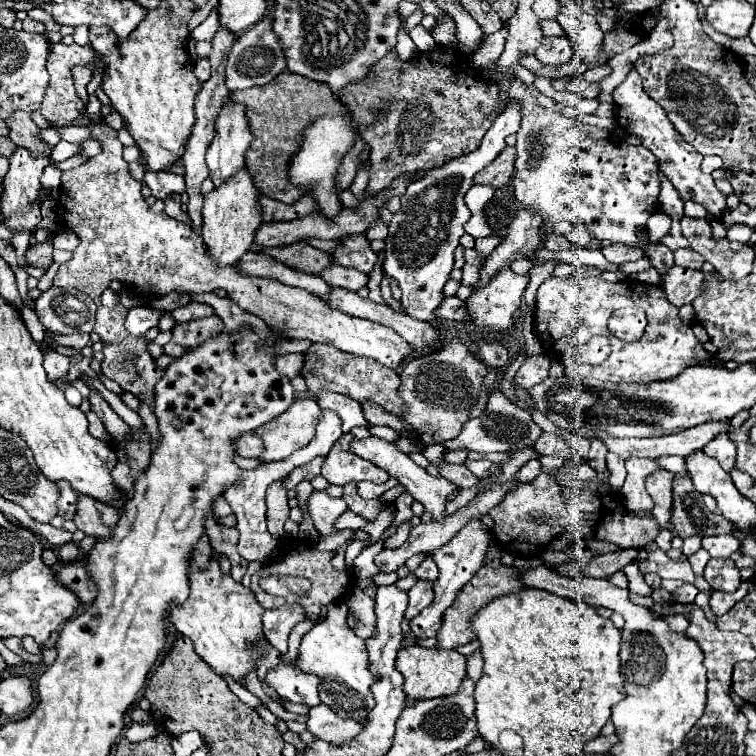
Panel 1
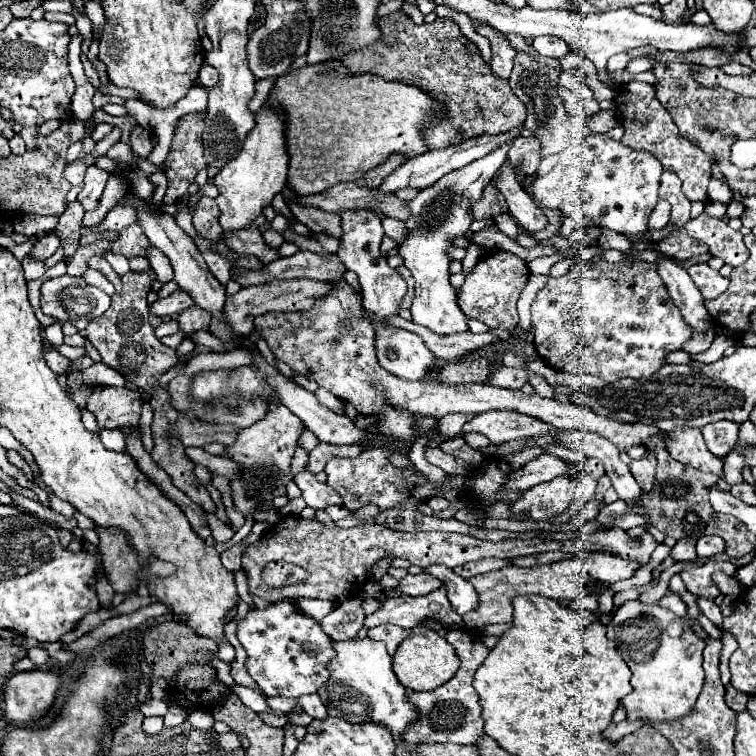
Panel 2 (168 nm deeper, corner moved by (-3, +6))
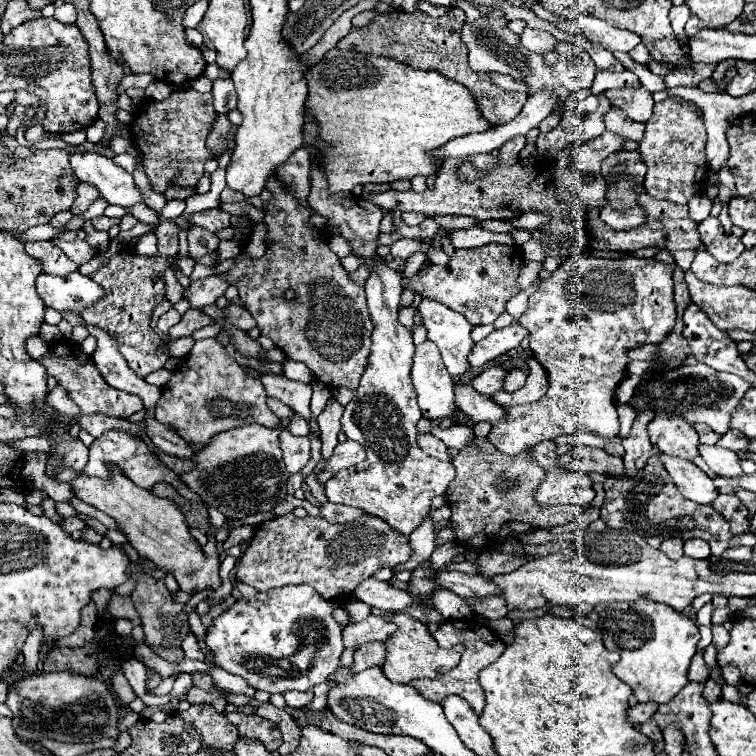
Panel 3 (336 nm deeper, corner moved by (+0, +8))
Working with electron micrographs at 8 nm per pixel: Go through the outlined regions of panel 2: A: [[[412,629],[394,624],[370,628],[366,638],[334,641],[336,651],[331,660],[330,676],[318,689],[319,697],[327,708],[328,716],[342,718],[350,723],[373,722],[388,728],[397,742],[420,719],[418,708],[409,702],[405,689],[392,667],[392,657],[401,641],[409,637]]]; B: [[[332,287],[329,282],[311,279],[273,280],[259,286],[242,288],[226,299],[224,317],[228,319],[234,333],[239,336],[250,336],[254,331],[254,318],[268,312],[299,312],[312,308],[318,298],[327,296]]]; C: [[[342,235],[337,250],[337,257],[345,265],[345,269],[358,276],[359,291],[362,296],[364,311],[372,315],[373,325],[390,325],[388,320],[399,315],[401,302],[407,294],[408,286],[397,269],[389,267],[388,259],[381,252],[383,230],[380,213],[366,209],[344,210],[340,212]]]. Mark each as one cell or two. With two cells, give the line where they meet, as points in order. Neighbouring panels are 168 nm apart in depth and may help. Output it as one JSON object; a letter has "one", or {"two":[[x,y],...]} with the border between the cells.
{"A":{"two":[[367,637],[380,640],[391,657]]},"B":"one","C":"one"}

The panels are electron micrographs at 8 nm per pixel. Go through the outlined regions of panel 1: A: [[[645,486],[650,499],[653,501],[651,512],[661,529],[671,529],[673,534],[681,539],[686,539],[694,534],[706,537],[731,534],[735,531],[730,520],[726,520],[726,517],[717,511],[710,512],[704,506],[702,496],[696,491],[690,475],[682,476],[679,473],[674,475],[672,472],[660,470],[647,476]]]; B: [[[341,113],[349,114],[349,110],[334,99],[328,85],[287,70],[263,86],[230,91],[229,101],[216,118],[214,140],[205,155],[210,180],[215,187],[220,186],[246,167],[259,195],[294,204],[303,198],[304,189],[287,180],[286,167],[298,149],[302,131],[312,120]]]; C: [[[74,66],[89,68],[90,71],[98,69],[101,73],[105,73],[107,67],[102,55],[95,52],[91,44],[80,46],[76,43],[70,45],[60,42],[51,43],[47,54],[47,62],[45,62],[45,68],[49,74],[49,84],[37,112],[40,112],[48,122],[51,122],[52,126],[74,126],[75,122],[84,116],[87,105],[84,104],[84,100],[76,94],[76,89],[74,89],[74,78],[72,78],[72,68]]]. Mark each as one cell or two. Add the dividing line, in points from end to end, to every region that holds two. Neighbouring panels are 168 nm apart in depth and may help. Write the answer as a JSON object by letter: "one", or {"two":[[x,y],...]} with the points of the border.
{"A":{"two":[[675,475],[672,480],[671,528]]},"B":{"two":[[229,101],[242,105],[247,128],[252,137],[243,155],[243,164],[245,166]]},"C":"one"}

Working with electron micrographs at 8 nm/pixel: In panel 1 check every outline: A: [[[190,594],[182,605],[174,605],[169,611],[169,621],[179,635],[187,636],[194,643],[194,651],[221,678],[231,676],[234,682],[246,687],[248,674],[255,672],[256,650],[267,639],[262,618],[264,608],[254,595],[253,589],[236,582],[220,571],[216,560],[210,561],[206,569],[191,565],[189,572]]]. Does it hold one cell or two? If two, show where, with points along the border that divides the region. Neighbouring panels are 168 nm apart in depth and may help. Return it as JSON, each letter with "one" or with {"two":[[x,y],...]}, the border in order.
{"A":"one"}

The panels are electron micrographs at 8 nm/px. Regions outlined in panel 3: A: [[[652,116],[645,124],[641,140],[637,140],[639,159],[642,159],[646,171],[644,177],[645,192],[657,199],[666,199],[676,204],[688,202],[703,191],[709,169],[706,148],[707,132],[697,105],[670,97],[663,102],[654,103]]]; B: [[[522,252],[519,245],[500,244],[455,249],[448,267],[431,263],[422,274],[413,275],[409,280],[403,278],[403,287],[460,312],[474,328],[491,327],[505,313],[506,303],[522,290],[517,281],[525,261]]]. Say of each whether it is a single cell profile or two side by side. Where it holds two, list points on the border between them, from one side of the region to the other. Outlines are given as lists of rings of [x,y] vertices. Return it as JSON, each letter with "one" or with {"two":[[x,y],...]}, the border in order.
{"A":"one","B":"one"}

